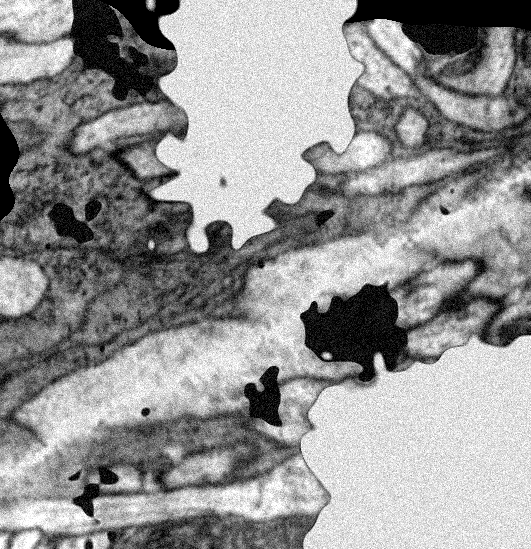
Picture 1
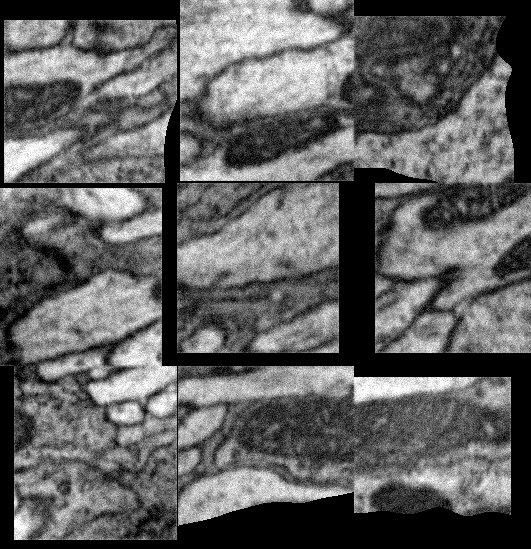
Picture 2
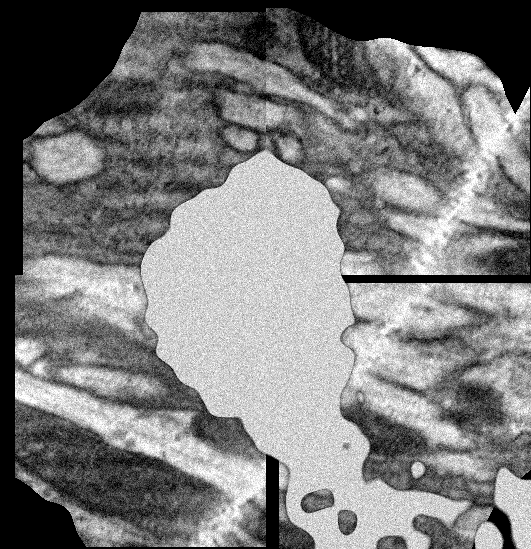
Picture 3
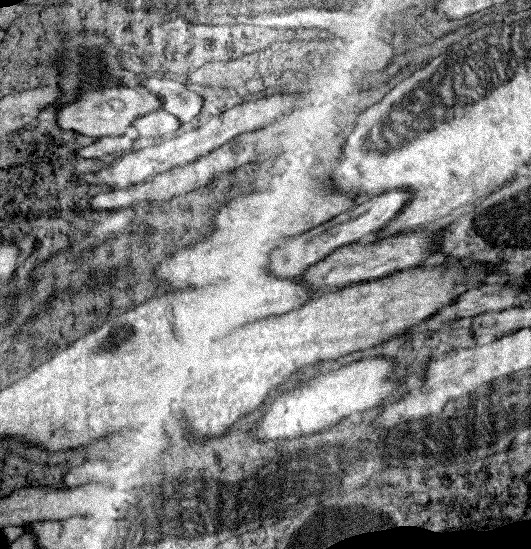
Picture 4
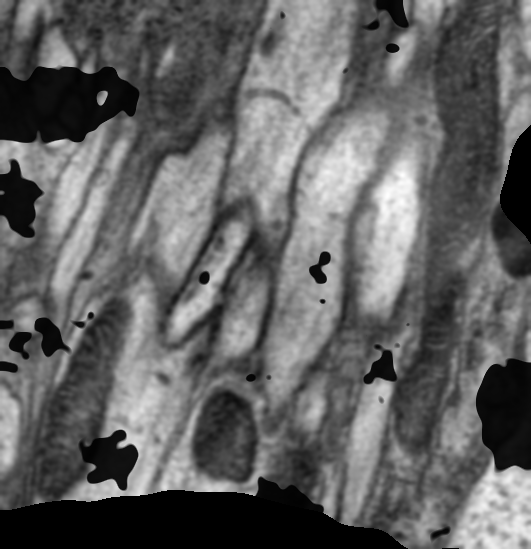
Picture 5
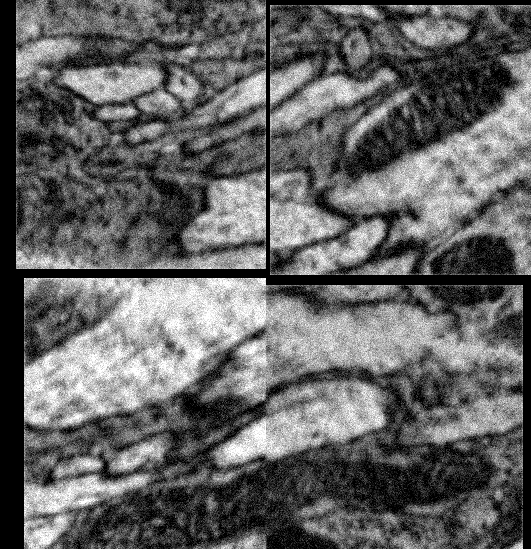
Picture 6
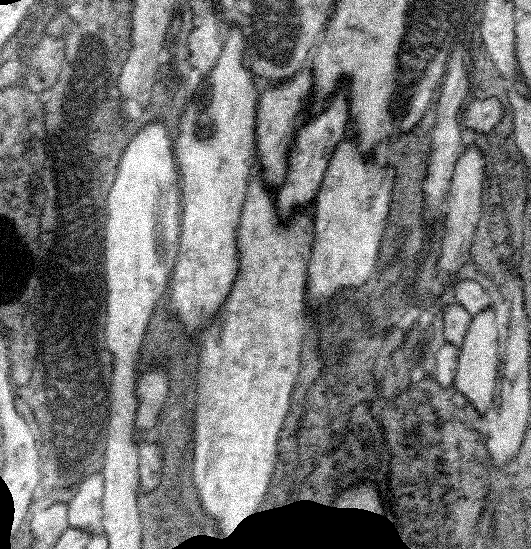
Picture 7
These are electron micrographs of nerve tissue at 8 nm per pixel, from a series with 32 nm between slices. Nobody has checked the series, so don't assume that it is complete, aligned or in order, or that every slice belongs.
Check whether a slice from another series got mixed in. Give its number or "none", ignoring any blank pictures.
none

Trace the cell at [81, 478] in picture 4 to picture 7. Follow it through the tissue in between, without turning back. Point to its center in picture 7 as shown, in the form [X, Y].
[150, 462]

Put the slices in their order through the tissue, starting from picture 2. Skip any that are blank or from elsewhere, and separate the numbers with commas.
2, 3, 1, 7, 6, 5, 4

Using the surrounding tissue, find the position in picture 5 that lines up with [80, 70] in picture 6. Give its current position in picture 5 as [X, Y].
[43, 54]

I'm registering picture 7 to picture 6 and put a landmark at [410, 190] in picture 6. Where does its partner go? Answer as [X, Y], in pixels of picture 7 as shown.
[359, 80]

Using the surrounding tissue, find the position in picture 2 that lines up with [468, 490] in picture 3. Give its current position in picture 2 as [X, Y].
[136, 110]

